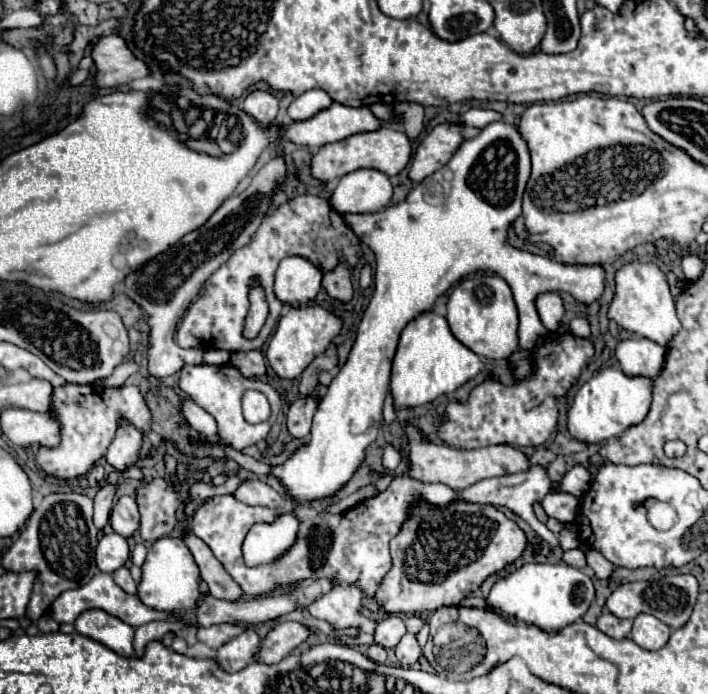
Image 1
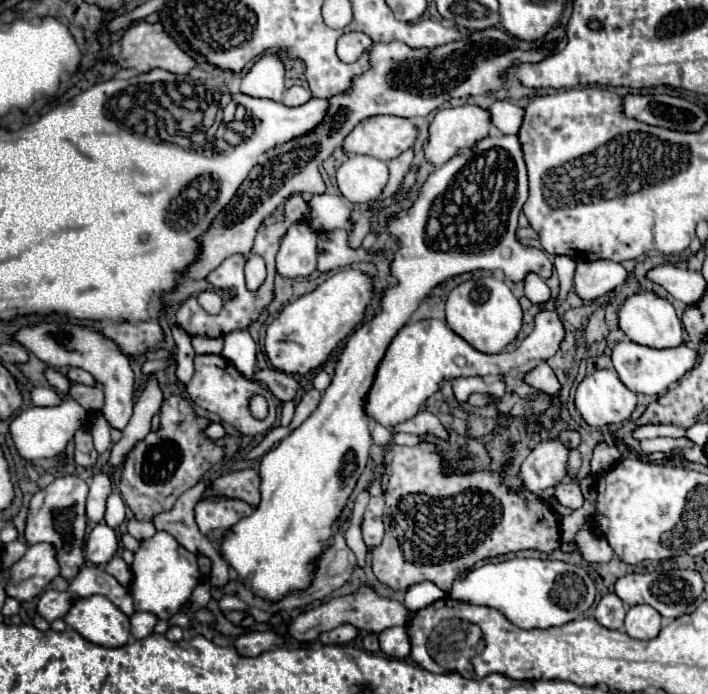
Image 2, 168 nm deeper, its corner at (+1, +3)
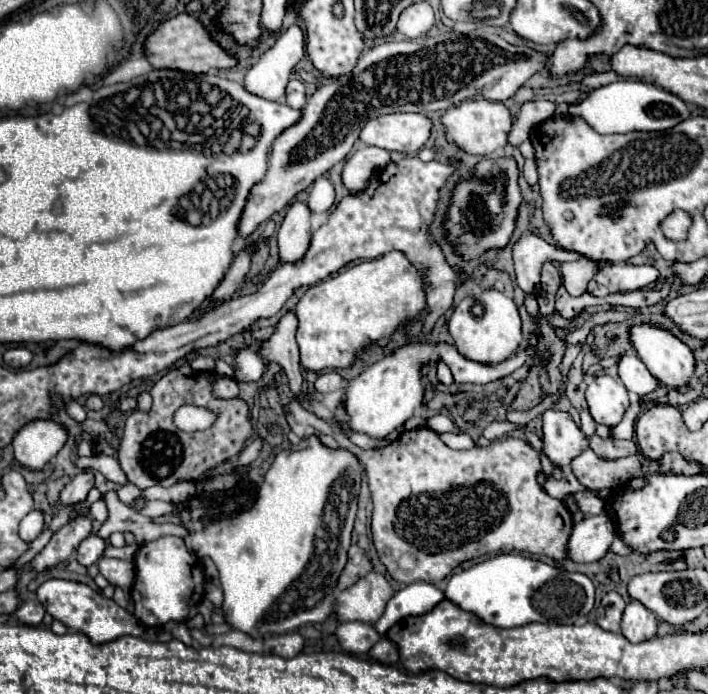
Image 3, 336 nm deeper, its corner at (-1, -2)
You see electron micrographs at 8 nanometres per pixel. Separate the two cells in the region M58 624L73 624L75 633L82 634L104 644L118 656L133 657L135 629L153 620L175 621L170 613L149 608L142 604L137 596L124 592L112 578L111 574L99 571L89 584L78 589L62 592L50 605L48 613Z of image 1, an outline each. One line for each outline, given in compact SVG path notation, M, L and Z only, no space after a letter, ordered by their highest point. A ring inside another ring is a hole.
M99 571L99 574L94 576L94 579L90 580L89 584L81 586L78 589L72 589L62 592L54 602L50 605L48 613L58 624L73 624L77 620L78 616L86 610L99 609L104 612L110 613L110 615L118 617L122 622L126 622L129 626L133 626L137 629L148 622L153 620L175 621L176 618L171 616L170 613L164 613L163 611L156 610L155 608L149 608L142 604L137 596L131 596L124 592L112 578L111 574Z
M86 610L78 616L73 626L75 633L104 644L118 656L133 657L135 629L118 617L104 610Z

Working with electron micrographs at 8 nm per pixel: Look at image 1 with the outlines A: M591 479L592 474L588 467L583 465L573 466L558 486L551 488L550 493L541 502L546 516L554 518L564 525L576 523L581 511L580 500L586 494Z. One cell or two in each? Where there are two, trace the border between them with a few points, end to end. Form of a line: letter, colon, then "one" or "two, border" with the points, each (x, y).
A: two, border (551, 491), (569, 493), (579, 500)

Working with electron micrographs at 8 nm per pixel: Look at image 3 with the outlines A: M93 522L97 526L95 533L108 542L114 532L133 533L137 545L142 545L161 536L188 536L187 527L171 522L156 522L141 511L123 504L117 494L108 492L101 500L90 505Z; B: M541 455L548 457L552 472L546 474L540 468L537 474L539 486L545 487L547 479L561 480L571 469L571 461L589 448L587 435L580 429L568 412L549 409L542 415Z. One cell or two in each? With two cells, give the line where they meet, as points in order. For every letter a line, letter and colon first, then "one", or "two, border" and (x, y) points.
A: two, border (102, 496), (108, 510), (108, 518), (99, 525)
B: one

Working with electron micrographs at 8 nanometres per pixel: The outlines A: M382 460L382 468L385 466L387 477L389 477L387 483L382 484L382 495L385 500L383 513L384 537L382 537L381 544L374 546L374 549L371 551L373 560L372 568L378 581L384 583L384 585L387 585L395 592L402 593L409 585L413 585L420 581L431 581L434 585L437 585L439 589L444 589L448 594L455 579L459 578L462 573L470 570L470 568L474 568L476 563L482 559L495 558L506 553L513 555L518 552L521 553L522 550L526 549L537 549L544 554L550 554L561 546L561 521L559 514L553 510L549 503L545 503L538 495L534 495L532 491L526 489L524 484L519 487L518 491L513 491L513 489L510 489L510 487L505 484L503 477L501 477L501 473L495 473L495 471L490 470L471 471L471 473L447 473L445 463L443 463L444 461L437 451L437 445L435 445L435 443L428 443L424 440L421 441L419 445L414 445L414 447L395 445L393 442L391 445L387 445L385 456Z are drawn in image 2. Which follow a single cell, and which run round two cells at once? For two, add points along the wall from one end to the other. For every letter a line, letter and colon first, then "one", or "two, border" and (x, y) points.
A: one

